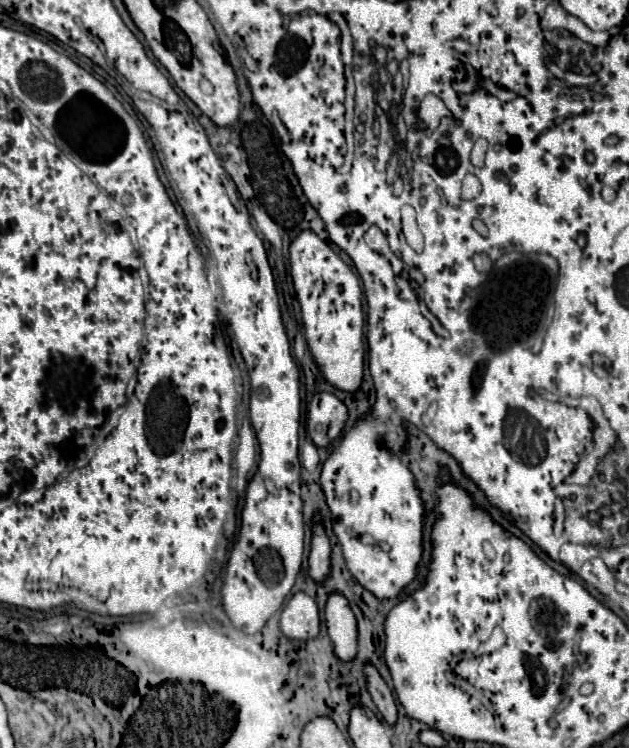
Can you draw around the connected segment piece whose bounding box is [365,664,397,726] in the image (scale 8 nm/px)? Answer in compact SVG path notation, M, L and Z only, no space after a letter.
M369 664L365 666L365 676L367 676L369 692L371 692L371 698L373 698L375 706L377 706L377 710L381 712L383 720L389 726L395 726L395 722L397 722L397 704L395 704L395 698L393 698L391 690L387 688L387 684L379 676L379 672Z

